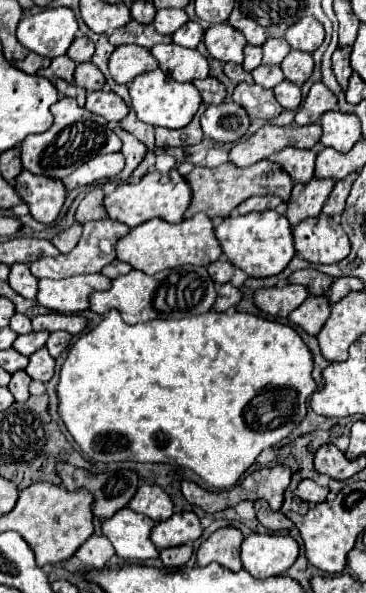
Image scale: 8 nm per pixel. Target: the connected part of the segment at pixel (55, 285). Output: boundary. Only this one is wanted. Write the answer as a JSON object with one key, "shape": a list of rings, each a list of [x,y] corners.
{"shape":[[[81,274],[81,276],[71,276],[63,280],[39,280],[39,294],[37,302],[49,310],[73,314],[73,312],[83,312],[89,308],[89,296],[97,290],[109,290],[111,280],[103,274]]]}

